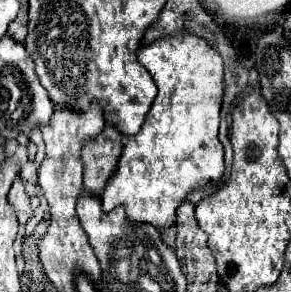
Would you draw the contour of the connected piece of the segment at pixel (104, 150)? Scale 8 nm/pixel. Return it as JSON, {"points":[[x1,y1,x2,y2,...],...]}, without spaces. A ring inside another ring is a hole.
{"points":[[106,126,98,138,82,148,84,162,84,190,92,196,100,196,112,174,116,172,118,158,122,154,122,134,114,126]]}

